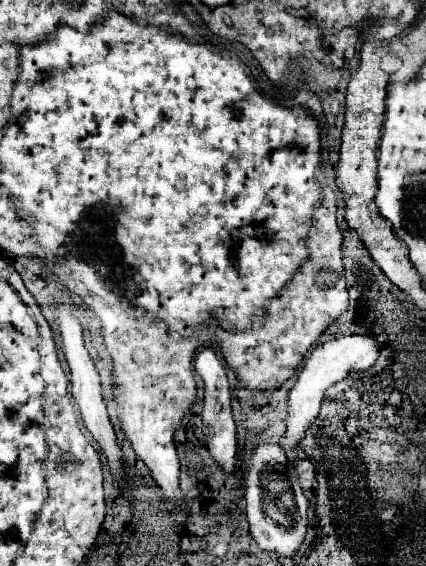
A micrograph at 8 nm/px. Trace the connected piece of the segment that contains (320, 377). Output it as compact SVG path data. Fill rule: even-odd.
M345 335L331 341L325 341L317 345L309 357L305 359L305 365L297 377L295 387L289 391L289 419L287 419L287 433L283 437L283 449L289 459L289 465L295 465L297 459L297 445L305 437L305 431L311 427L311 423L317 419L321 403L325 401L325 391L335 385L337 381L345 379L353 371L369 369L379 357L379 345L371 335Z

